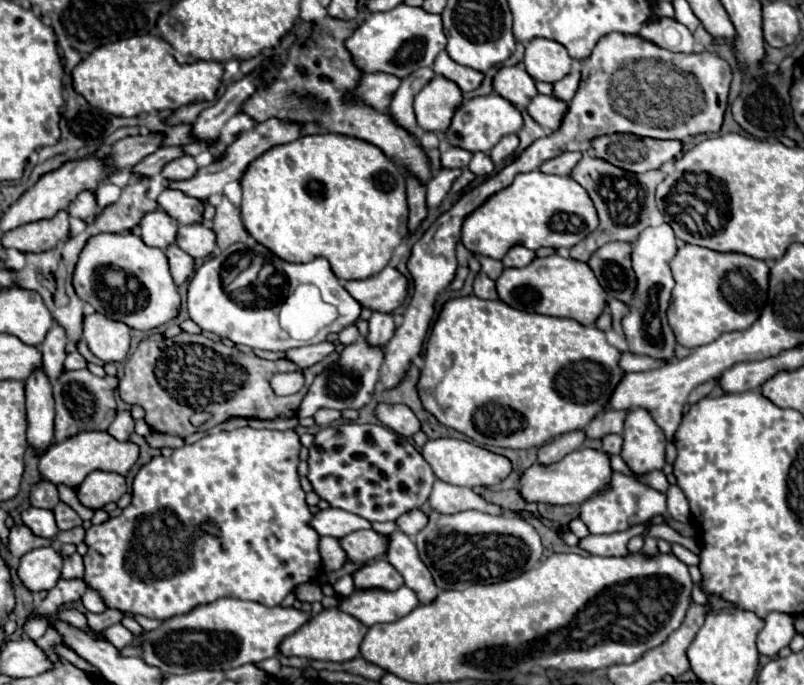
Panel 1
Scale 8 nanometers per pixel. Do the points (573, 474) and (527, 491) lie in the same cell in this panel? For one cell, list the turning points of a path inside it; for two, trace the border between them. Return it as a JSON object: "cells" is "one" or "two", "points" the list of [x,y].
{"cells":"one","points":[[574,478]]}

